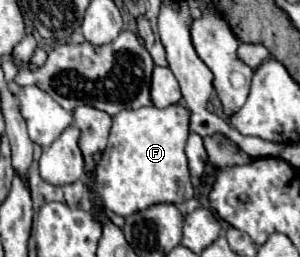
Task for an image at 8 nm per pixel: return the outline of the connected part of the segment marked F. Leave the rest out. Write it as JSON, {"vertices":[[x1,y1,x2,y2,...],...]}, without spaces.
{"vertices":[[171,105,165,109,141,107,137,111,121,111,113,117,109,145,97,167,97,193,105,209,129,217,157,203,177,205,181,201,179,183,185,185,185,193,191,193,191,175,185,157,189,115,187,107]]}

